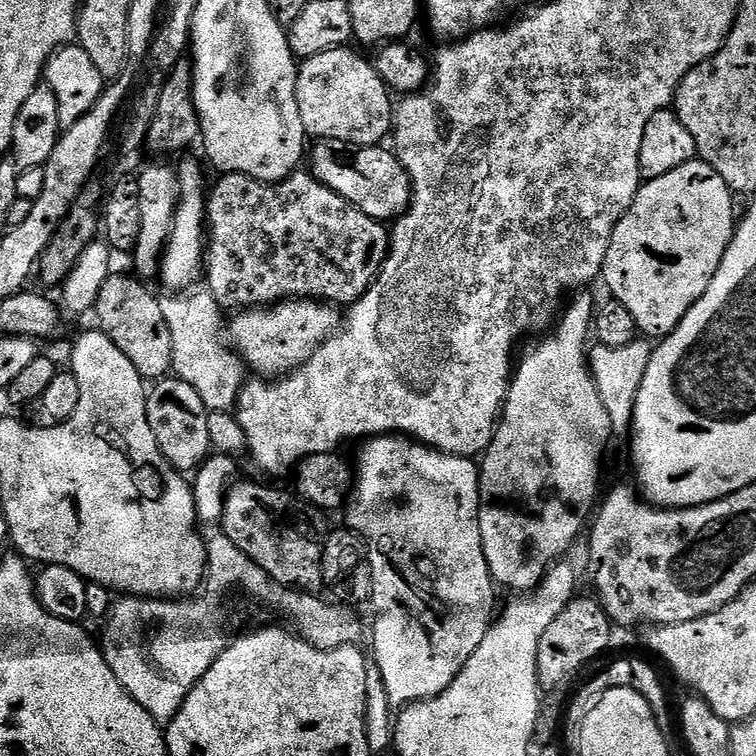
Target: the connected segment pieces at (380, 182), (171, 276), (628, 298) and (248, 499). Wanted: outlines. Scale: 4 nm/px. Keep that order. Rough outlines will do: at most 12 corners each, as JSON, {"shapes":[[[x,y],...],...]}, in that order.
{"shapes":[[[364,146],[335,160],[311,149],[310,171],[362,214],[408,211],[412,179],[395,151]],[[176,168],[180,197],[158,280],[179,294],[206,272],[209,181]],[[697,158],[647,181],[602,284],[645,337],[706,294],[738,227]],[[252,480],[223,497],[226,538],[285,588],[319,593],[321,537]]]}

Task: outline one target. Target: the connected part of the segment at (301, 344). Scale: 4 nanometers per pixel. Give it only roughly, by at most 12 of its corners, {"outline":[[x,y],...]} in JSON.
{"outline":[[331,303],[235,313],[230,344],[260,378],[302,367],[341,327]]}

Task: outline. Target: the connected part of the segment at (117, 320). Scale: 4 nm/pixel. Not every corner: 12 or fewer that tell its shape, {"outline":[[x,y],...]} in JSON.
{"outline":[[108,276],[94,317],[141,378],[172,372],[161,297]]}

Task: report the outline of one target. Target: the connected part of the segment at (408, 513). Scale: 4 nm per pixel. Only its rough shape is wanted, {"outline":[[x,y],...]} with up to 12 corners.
{"outline":[[365,439],[346,524],[374,666],[431,700],[497,611],[480,469]]}

